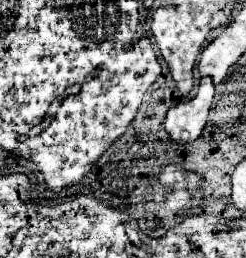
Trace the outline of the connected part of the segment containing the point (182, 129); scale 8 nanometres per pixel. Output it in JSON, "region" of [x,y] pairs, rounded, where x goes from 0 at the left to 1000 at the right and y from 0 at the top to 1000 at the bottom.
{"region":[[[854,295],[813,306],[813,345],[789,380],[724,388],[675,442],[675,512],[715,550],[780,550],[813,527],[846,473],[846,426],[870,403],[870,326]]]}

